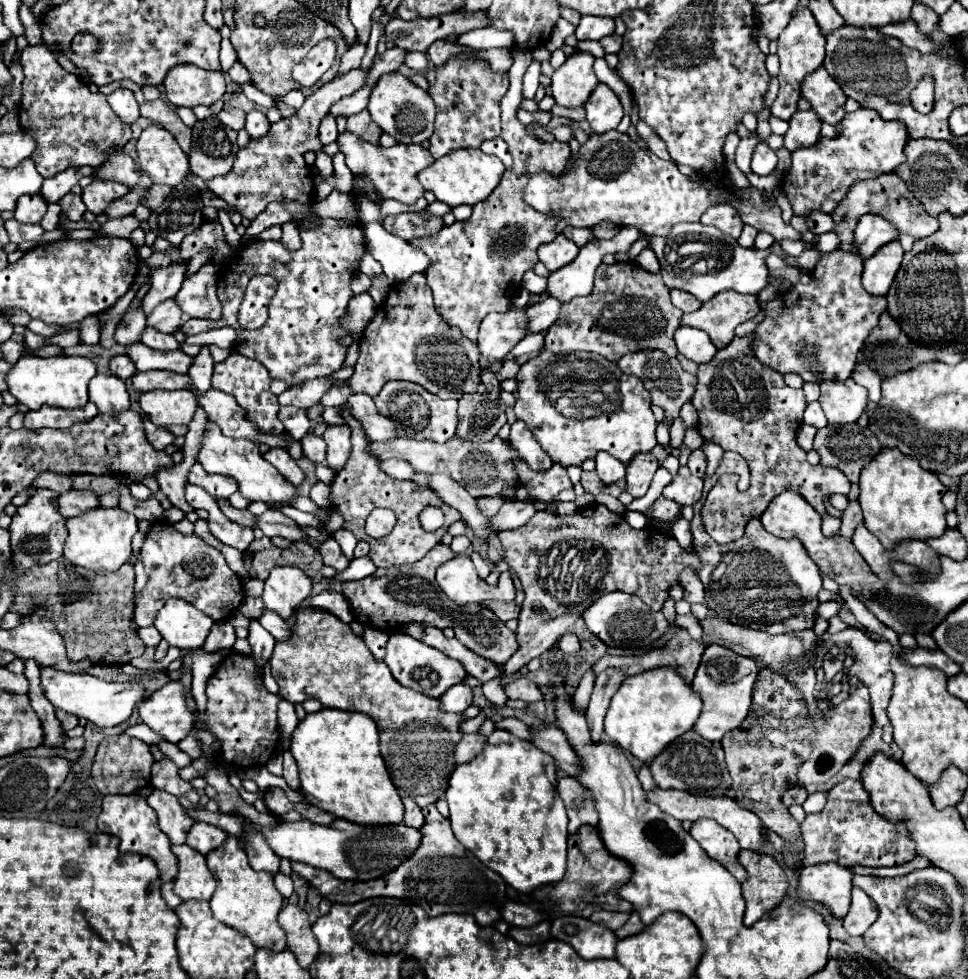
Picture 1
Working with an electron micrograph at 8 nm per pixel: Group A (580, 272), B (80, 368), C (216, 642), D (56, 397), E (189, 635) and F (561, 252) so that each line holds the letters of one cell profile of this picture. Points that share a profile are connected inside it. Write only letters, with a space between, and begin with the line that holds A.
A
B D
C
E
F

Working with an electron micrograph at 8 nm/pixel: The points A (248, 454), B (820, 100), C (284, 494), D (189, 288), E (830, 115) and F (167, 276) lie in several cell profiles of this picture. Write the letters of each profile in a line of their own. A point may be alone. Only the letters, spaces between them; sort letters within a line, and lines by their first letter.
A C
B E
D
F

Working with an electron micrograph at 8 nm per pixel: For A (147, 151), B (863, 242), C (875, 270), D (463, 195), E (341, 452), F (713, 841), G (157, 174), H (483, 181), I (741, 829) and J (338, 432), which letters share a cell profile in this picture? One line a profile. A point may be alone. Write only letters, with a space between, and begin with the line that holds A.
A G
B
C
D H
E J
F
I

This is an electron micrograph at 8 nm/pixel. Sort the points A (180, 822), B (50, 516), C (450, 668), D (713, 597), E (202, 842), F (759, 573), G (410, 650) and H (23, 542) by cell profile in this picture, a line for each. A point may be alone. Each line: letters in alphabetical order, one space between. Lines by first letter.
A
B H
C G
D F
E

